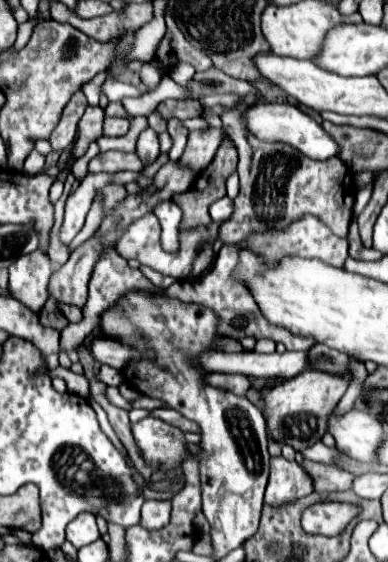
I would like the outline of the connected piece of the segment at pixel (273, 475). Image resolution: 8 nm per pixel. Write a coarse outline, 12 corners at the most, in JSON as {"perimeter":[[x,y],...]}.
{"perimeter":[[270,461],[266,505],[282,507],[310,493],[296,461]]}

